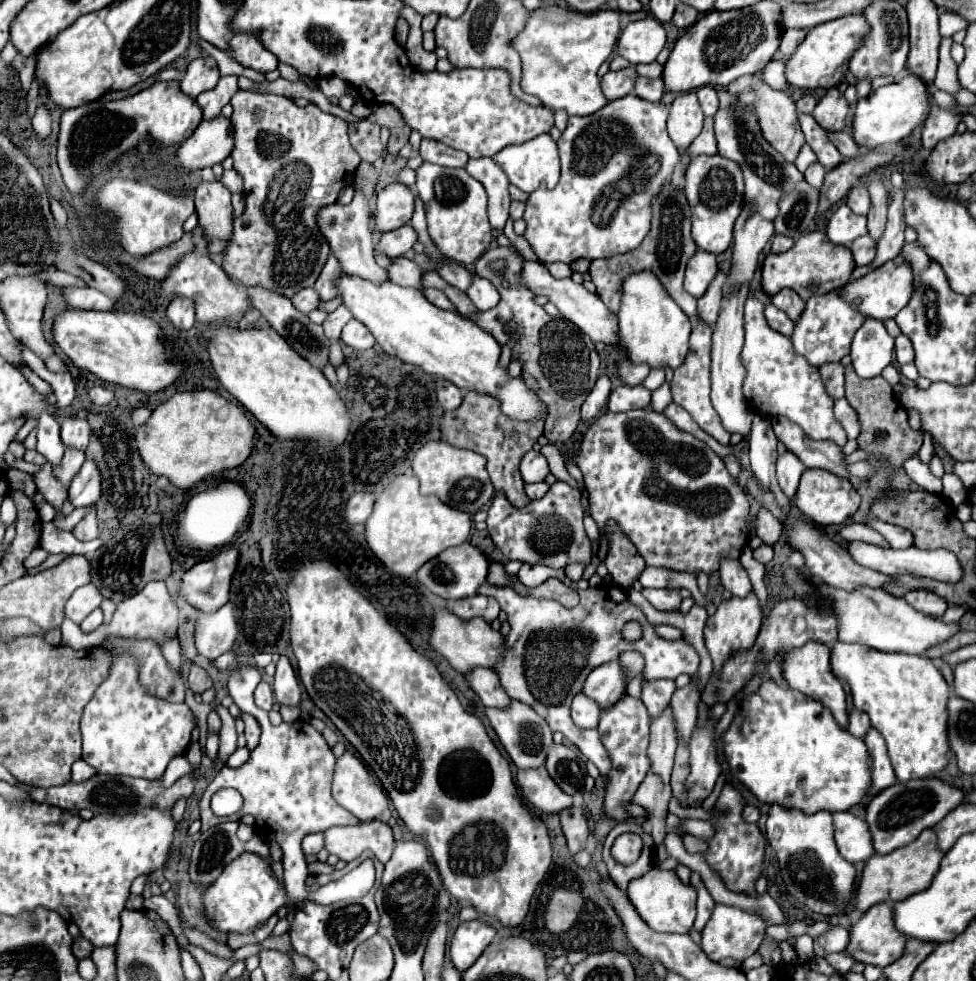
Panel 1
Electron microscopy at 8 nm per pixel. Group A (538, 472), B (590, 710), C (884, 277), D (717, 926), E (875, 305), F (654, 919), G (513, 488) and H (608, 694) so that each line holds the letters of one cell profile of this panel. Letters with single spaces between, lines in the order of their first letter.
A
B
C E
D
F
G
H

